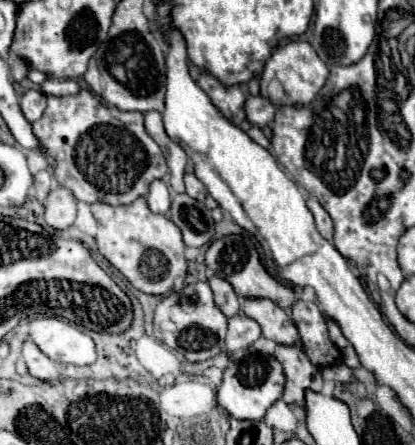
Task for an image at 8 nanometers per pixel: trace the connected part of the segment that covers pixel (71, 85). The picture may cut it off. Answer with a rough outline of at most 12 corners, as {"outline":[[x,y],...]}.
{"outline":[[45,80],[39,90],[51,96],[77,94],[75,80]]}

